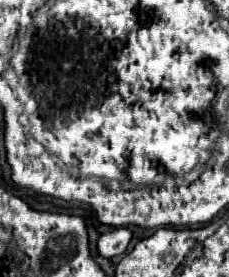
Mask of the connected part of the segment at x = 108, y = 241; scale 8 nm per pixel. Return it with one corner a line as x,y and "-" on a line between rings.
121,227
121,229
113,229
105,235
99,237
97,241
97,251
101,257
117,257
117,255
123,255
127,245
131,241
131,231

